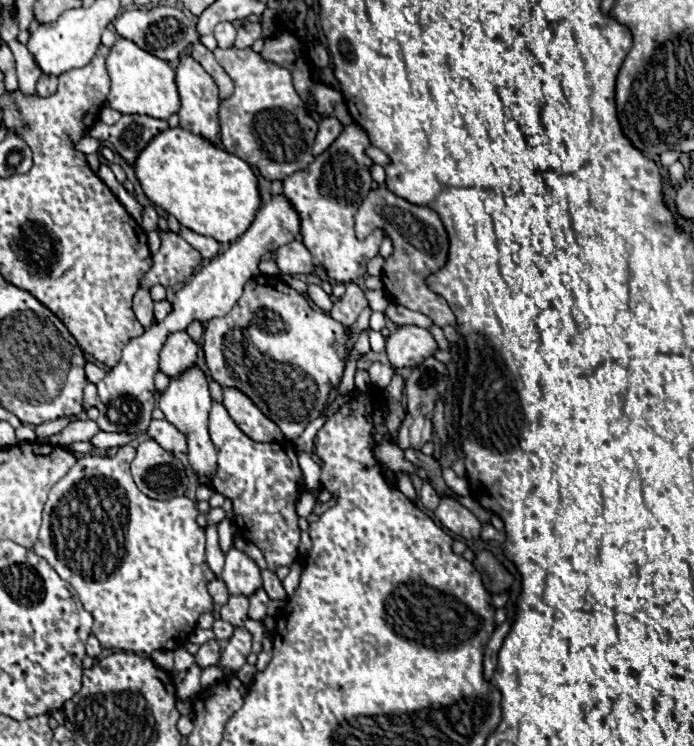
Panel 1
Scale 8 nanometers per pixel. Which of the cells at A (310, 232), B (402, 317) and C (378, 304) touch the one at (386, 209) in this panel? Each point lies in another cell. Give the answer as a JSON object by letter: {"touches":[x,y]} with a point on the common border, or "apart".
{"A":{"touches":[364,200]},"B":{"touches":[413,310]},"C":{"touches":[385,295]}}

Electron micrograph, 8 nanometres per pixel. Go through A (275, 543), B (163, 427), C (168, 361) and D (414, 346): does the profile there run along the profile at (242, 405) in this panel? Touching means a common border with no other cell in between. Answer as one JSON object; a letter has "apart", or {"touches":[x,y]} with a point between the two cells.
{"A":{"touches":[244,432]},"B":"apart","C":"apart","D":"apart"}

